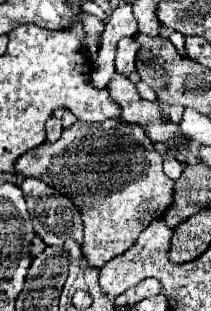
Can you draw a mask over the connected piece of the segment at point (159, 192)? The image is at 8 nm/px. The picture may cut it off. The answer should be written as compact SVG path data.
M108 120L106 124L88 124L76 122L66 128L58 142L40 144L34 150L22 154L16 164L16 172L22 176L34 176L44 180L48 186L68 196L74 206L80 210L84 224L84 242L82 254L90 268L100 270L108 260L126 252L138 240L140 232L154 220L162 218L162 208L172 202L172 186L174 182L162 172L162 156L156 152L150 138L144 134L140 126L126 124L122 120Z

